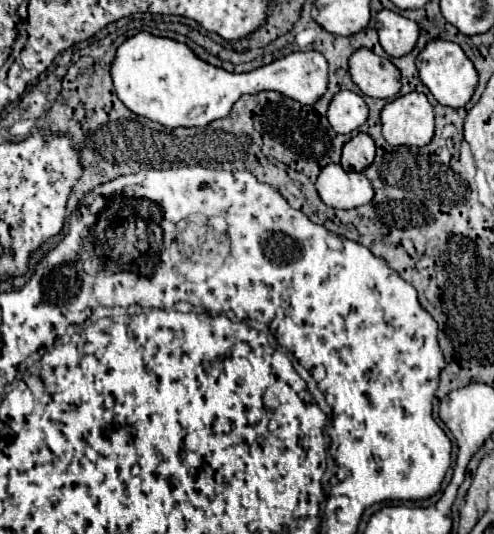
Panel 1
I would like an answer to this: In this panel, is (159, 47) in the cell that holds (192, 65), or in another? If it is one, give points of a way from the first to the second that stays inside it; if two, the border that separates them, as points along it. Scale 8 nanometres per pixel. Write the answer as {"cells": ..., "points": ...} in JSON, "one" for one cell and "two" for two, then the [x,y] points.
{"cells":"one","points":[[175,57]]}

